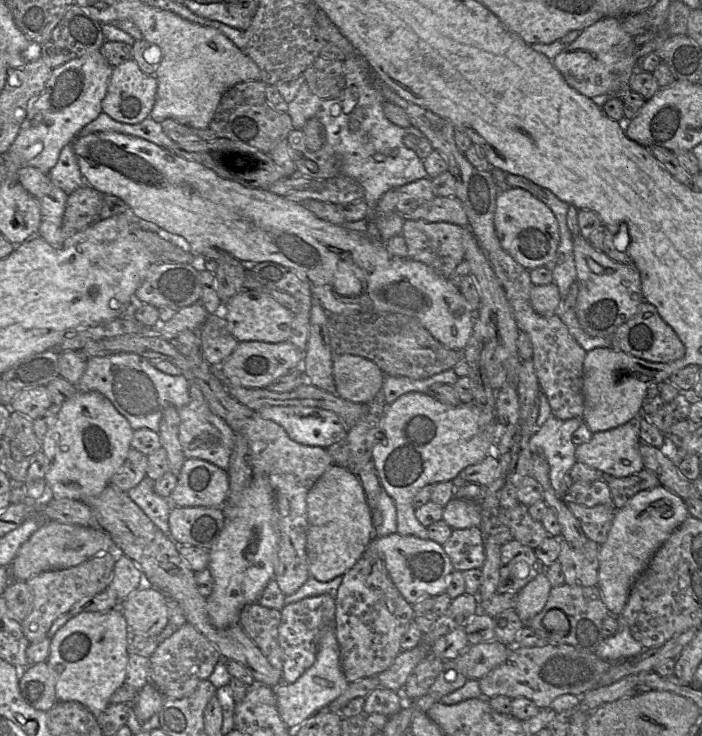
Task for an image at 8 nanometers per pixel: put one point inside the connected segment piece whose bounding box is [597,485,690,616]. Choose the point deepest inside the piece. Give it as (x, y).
(640, 528)

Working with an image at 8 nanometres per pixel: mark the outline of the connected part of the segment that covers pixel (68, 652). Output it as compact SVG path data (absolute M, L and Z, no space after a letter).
M121 609L82 612L53 636L47 664L54 676L60 702L76 701L99 719L113 693L124 685L129 657L129 628Z

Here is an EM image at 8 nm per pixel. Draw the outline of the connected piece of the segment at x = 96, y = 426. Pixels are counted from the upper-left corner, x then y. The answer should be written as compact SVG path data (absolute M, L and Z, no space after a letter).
M97 391L80 392L59 407L52 425L41 441L47 458L46 482L53 499L90 500L110 484L111 477L123 466L134 430L112 402Z

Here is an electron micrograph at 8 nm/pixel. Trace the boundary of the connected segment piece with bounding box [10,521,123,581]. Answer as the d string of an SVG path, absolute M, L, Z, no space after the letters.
M48 521L21 545L11 564L10 576L12 580L27 581L42 572L78 566L100 553L110 553L116 560L123 556L109 534L101 528Z

